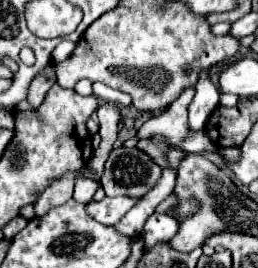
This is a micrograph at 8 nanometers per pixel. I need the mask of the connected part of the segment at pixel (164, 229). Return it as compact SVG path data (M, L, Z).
M167 214L150 216L142 232L144 249L149 249L158 243L170 242L173 236L178 232L178 229L178 222Z

